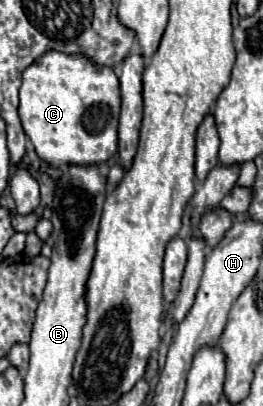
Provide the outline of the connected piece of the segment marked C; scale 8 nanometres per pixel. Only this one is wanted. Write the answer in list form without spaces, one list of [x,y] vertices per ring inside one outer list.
[[[48,51],[34,61],[22,75],[18,113],[36,155],[52,169],[68,165],[100,165],[118,151],[118,77],[112,67],[92,65],[82,55]]]

